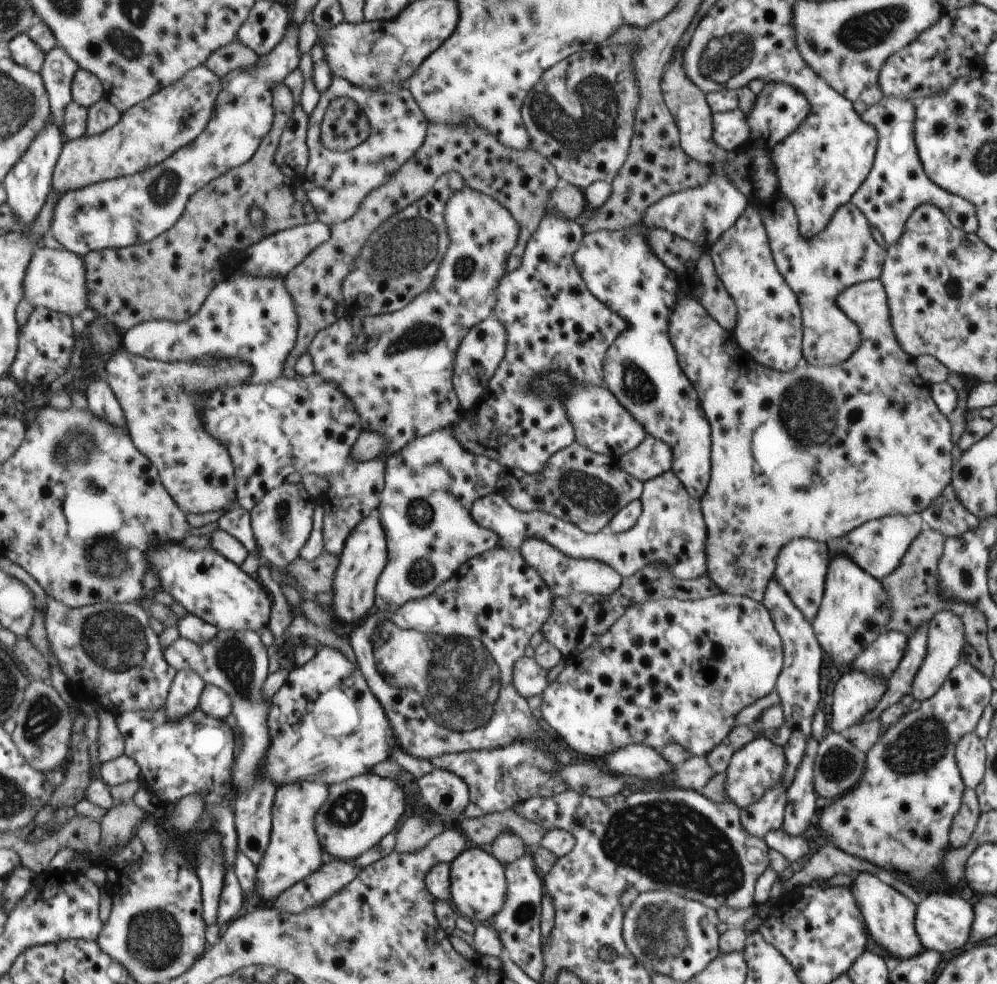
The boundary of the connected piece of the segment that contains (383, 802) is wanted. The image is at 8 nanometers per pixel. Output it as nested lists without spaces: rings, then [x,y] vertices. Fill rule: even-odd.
[[[372,773],[356,776],[347,783],[331,785],[331,799],[324,804],[316,820],[319,836],[330,857],[354,862],[366,851],[378,846],[387,835],[391,834],[392,830],[397,828],[396,824],[404,814],[404,810],[406,810],[406,796],[394,779],[383,778]]]

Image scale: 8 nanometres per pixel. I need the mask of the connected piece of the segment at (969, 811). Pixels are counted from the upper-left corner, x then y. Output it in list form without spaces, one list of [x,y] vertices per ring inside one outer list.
[[[966,788],[963,792],[963,804],[959,808],[958,814],[951,824],[950,842],[952,849],[961,849],[966,846],[972,833],[974,832],[976,823],[978,822],[981,810],[979,808],[979,800],[975,789]]]

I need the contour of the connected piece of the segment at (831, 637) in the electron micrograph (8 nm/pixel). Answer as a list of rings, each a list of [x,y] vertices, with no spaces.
[[[846,554],[830,559],[824,582],[824,598],[811,625],[821,649],[836,664],[836,675],[850,669],[867,647],[887,631],[892,619],[890,596],[884,592],[881,580],[860,568]]]

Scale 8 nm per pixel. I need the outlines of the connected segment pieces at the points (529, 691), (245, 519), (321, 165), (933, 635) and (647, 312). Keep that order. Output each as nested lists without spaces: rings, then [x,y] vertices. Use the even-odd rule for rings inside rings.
[[[535,658],[519,659],[514,668],[514,685],[525,697],[538,696],[548,686],[548,671]]]
[[[242,506],[226,511],[224,516],[218,520],[218,527],[224,531],[228,530],[232,536],[238,538],[249,552],[258,550],[251,513]]]
[[[335,76],[334,84],[321,93],[321,100],[311,114],[308,139],[311,161],[302,186],[316,206],[320,221],[334,226],[354,218],[372,191],[383,187],[403,164],[415,158],[427,140],[428,127],[426,114],[407,88],[400,88],[400,92],[382,92],[381,88],[360,88],[347,78]],[[342,97],[356,100],[367,114],[369,131],[366,140],[355,149],[336,152],[323,143],[323,124],[331,104]]]
[[[938,612],[935,618],[929,623],[927,632],[927,651],[922,666],[918,669],[915,674],[914,680],[912,681],[912,696],[916,700],[925,701],[934,696],[936,692],[940,690],[943,683],[950,678],[951,672],[958,662],[960,662],[960,656],[962,656],[962,648],[964,648],[964,627],[962,620],[956,613]]]
[[[638,228],[630,230],[603,230],[585,234],[582,246],[575,254],[575,264],[580,269],[583,279],[588,282],[587,287],[604,304],[612,304],[624,320],[628,320],[628,328],[620,334],[620,340],[612,344],[612,352],[608,352],[608,372],[604,372],[607,389],[616,396],[620,404],[642,424],[646,434],[658,438],[670,445],[674,452],[674,462],[671,471],[683,482],[687,491],[697,499],[701,499],[707,492],[711,480],[711,447],[712,428],[706,419],[706,414],[700,406],[698,392],[692,386],[686,374],[678,364],[678,356],[674,346],[668,340],[670,330],[670,316],[676,312],[679,303],[679,292],[683,283],[677,273],[674,273],[656,257],[649,245],[647,236],[638,232]]]

